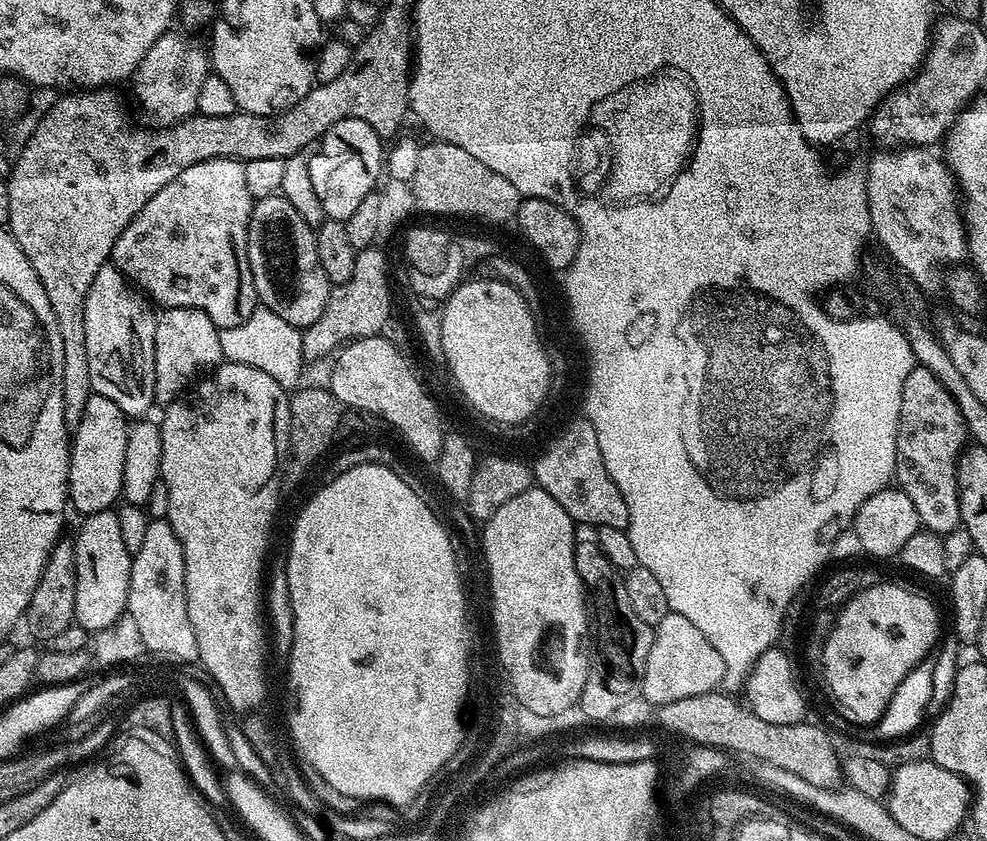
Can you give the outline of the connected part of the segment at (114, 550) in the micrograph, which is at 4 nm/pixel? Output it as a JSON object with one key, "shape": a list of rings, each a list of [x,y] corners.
{"shape":[[[95,512],[79,521],[80,529],[74,535],[74,562],[76,563],[76,585],[74,586],[75,623],[85,628],[89,634],[106,630],[110,622],[125,615],[130,590],[130,570],[132,569],[133,553],[126,550],[126,542],[122,542],[122,529],[118,526],[116,512]]]}

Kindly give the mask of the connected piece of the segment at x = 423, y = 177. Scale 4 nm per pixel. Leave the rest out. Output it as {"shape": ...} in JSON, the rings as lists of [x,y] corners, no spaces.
{"shape":[[[435,138],[421,143],[418,150],[418,167],[410,181],[410,194],[419,198],[422,213],[450,218],[455,212],[477,212],[490,216],[492,220],[504,218],[511,221],[521,202],[521,194],[502,174],[490,170],[478,158],[473,158],[462,146],[454,146],[445,140]]]}

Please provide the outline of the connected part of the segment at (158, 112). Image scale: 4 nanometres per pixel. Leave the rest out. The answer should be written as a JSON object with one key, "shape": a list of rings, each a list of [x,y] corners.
{"shape":[[[176,31],[164,32],[130,77],[132,92],[141,110],[156,126],[177,124],[179,120],[197,115],[198,89],[210,74],[209,53],[205,49],[203,52],[190,37]]]}

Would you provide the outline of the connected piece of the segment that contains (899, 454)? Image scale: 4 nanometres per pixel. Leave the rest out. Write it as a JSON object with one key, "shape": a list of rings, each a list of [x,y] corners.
{"shape":[[[913,366],[908,371],[906,386],[902,386],[902,410],[900,411],[900,429],[896,435],[894,480],[900,491],[907,494],[910,502],[914,502],[921,525],[927,531],[936,532],[940,536],[945,536],[950,530],[961,527],[956,467],[960,461],[960,453],[964,451],[968,439],[968,427],[962,418],[962,410],[958,410],[958,402],[954,402],[946,386],[942,386],[942,382],[930,370]]]}

